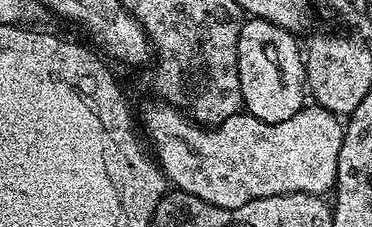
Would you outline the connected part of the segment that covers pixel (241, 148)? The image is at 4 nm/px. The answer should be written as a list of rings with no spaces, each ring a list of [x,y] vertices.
[[[156,104],[145,110],[145,130],[153,141],[151,145],[155,161],[161,173],[176,189],[186,190],[207,204],[234,210],[256,198],[279,196],[280,194],[328,195],[336,187],[339,168],[339,148],[343,144],[343,122],[338,115],[316,104],[302,106],[291,120],[279,120],[279,124],[267,124],[247,112],[223,120],[218,126],[202,126],[188,114],[168,104]]]

